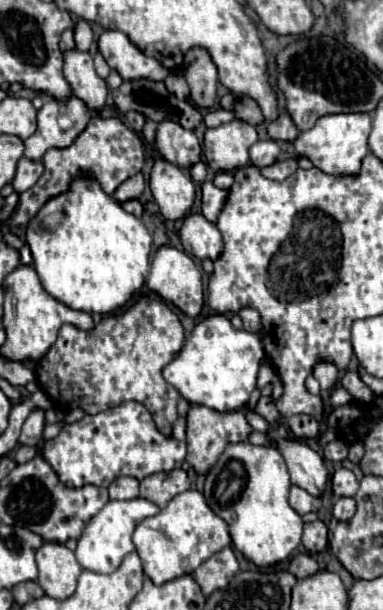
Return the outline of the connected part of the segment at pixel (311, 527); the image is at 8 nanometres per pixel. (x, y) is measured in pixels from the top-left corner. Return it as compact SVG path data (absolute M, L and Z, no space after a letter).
M319 519L313 521L313 523L307 523L303 527L301 543L309 553L325 551L325 547L327 547L327 527L325 527L325 523L319 521Z

